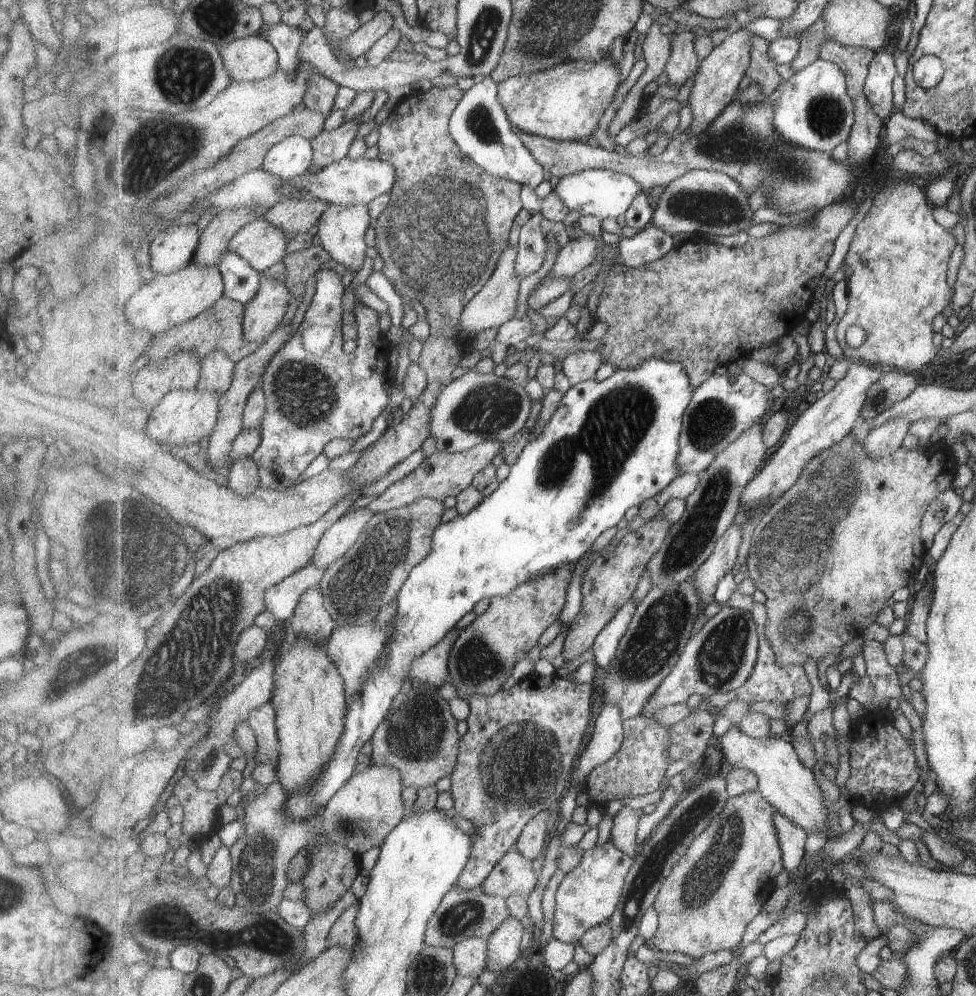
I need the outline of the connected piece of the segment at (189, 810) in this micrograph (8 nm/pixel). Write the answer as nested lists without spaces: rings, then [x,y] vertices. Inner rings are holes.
[[[185,769],[185,774],[178,780],[175,786],[174,795],[177,800],[179,800],[179,804],[184,808],[184,821],[182,822],[183,831],[191,837],[193,843],[200,843],[219,831],[221,824],[219,821],[220,809],[226,804],[227,800],[229,800],[229,796],[231,796],[233,792],[239,791],[244,778],[241,772],[233,772],[233,770],[231,770],[231,772],[227,772],[224,775],[218,790],[207,791],[197,786],[196,781]]]

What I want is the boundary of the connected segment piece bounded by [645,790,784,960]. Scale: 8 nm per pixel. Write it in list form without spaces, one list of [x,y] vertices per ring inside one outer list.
[[[750,791],[737,797],[731,797],[725,806],[724,812],[717,816],[711,825],[703,832],[692,844],[690,850],[679,860],[679,863],[672,869],[672,874],[665,880],[664,886],[661,888],[657,896],[654,908],[658,913],[660,926],[658,932],[645,944],[655,951],[676,952],[687,955],[693,959],[701,959],[707,952],[718,952],[724,949],[735,950],[743,940],[743,934],[747,930],[747,926],[757,918],[757,914],[761,912],[765,900],[773,894],[777,886],[777,876],[783,872],[784,861],[782,847],[777,828],[775,827],[775,816],[778,811],[772,806],[759,792]]]

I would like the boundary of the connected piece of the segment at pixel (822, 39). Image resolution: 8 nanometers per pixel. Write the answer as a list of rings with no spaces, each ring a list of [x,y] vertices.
[[[821,18],[813,26],[806,30],[805,34],[799,38],[800,52],[799,55],[789,64],[793,74],[805,70],[820,59],[820,49],[822,45],[831,40],[826,32],[826,23]]]

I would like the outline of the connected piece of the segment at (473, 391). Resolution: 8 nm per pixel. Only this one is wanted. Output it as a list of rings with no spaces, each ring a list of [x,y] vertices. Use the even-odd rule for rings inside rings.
[[[469,369],[460,378],[457,378],[447,389],[443,390],[439,401],[432,413],[431,431],[435,438],[438,451],[447,453],[461,453],[488,441],[500,441],[505,443],[521,432],[527,426],[527,420],[531,416],[531,396],[523,386],[513,382],[505,376],[499,378],[495,374],[481,374],[477,370]]]

